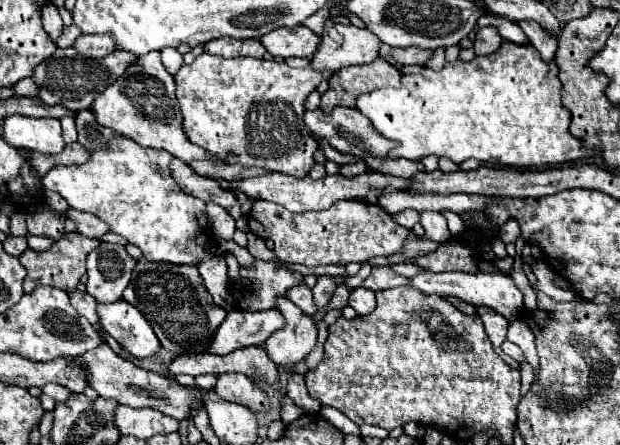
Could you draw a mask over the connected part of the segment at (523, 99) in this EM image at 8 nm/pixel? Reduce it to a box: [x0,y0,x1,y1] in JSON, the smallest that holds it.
[357,42,595,168]

